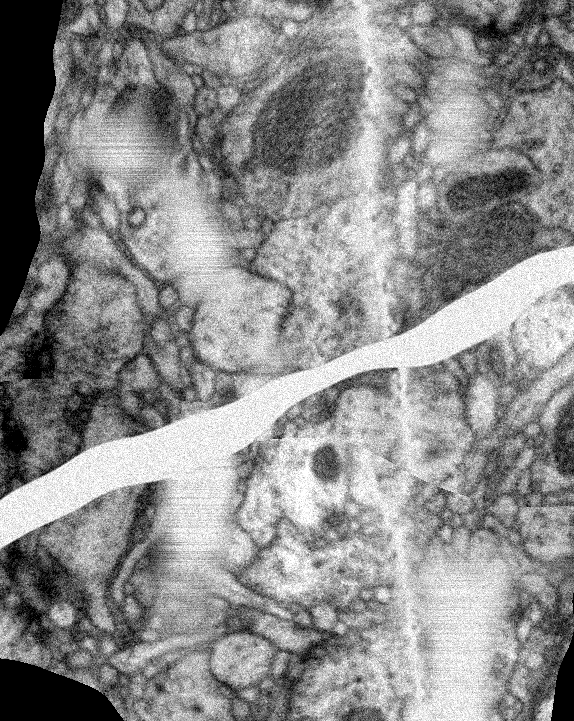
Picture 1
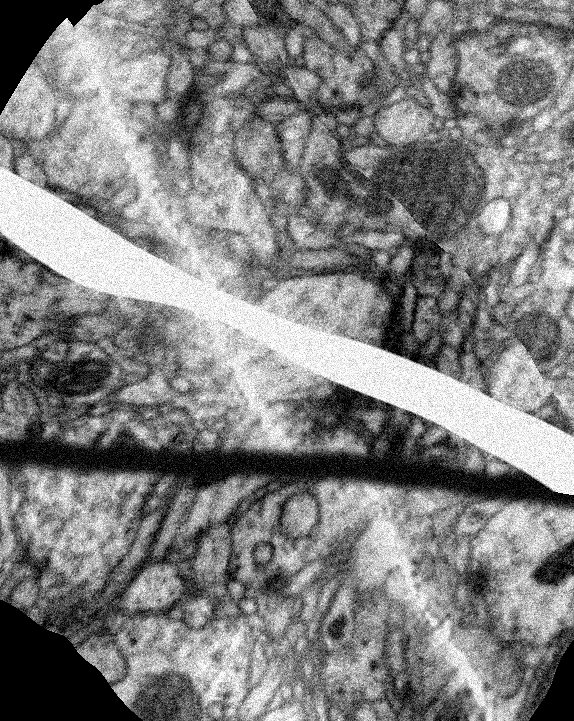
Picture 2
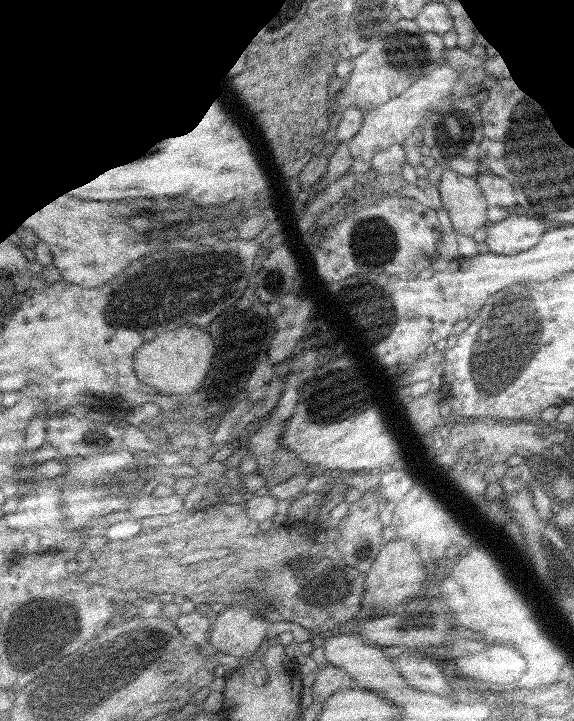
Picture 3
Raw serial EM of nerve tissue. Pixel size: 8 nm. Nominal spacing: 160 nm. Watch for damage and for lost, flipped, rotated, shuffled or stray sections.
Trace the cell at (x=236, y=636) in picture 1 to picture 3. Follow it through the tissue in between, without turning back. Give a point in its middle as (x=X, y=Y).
(x=515, y=235)

